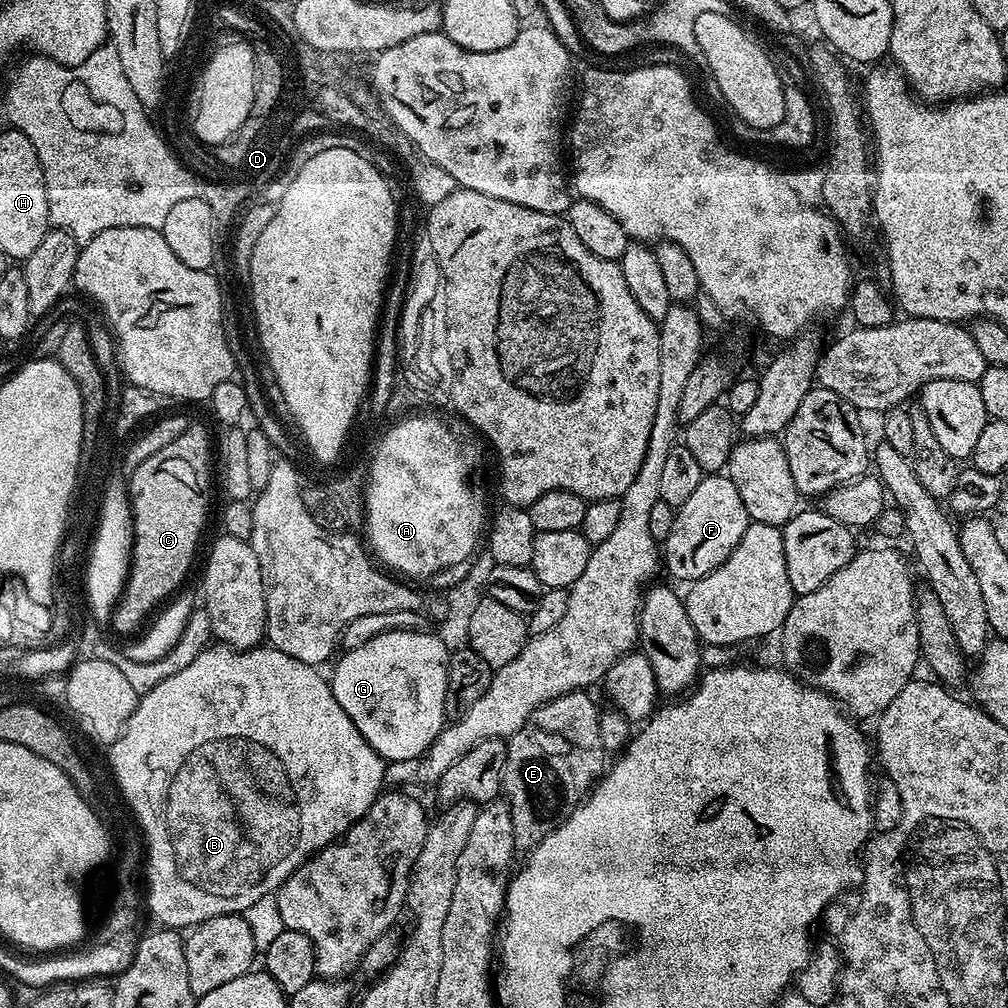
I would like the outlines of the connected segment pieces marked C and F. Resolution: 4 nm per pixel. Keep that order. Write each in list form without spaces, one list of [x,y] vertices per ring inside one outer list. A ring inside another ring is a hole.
[[[196,422],[189,423],[187,430],[178,434],[178,438],[170,442],[170,446],[165,446],[163,450],[158,450],[158,454],[146,458],[146,462],[142,462],[142,466],[132,472],[128,481],[128,495],[132,515],[131,564],[110,623],[111,630],[121,632],[124,638],[131,637],[181,587],[179,584],[183,582],[184,575],[196,556],[196,543],[204,532],[204,519],[208,516],[207,430]]]
[[[706,474],[689,500],[676,509],[674,526],[670,526],[670,534],[662,541],[663,567],[668,567],[676,580],[701,580],[730,558],[749,523],[746,506],[742,506],[742,498],[731,478],[726,474]]]

